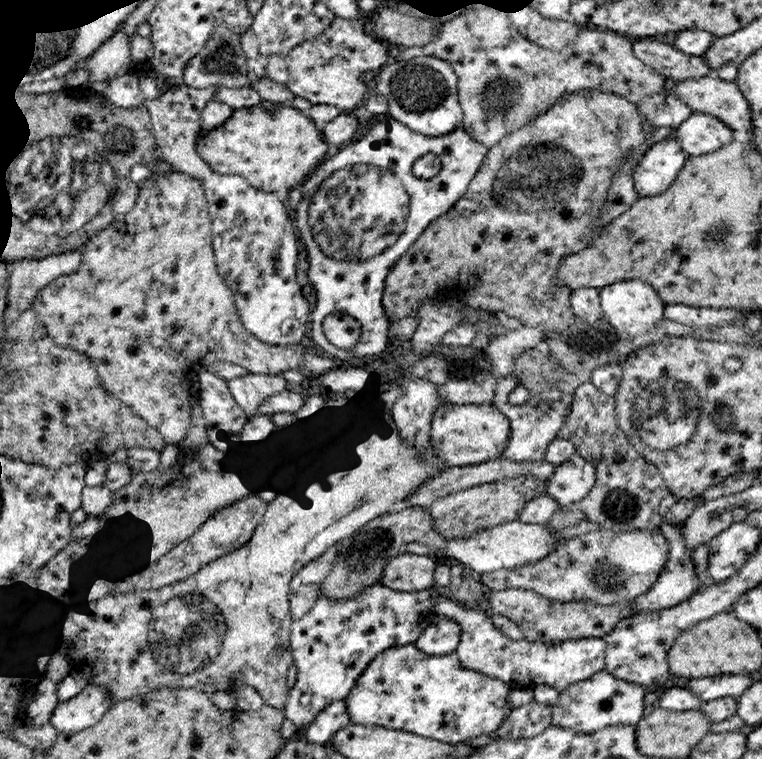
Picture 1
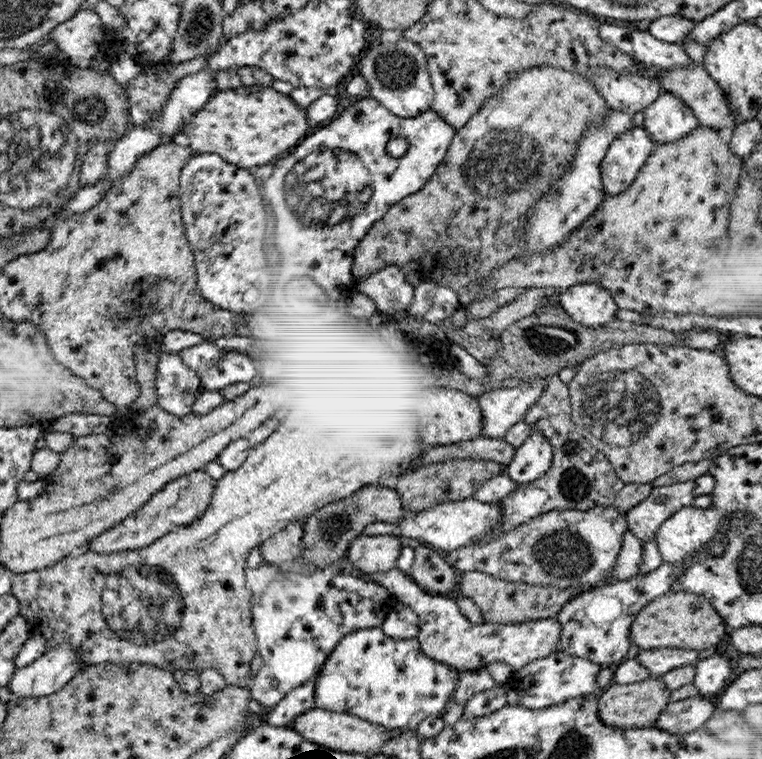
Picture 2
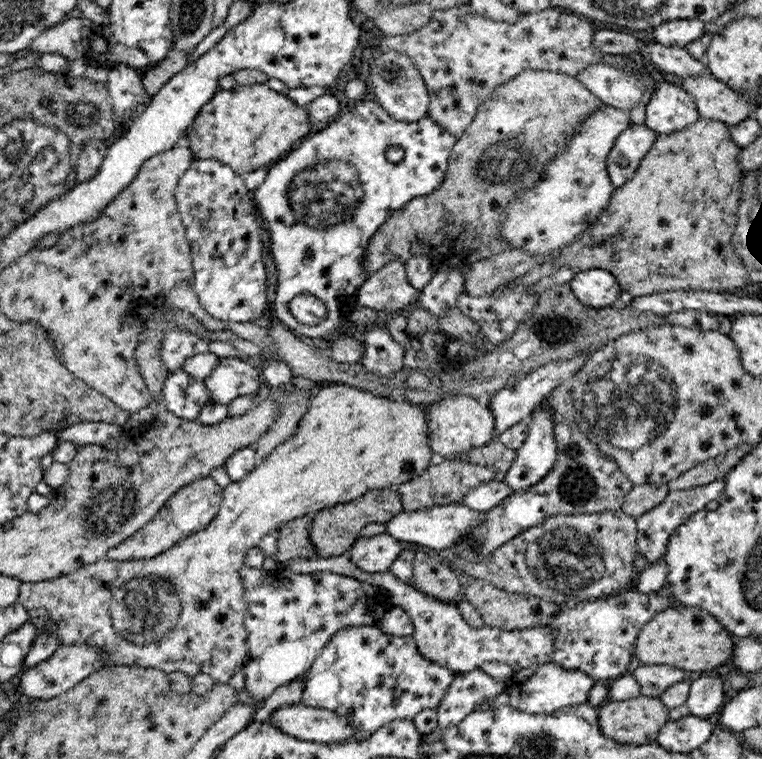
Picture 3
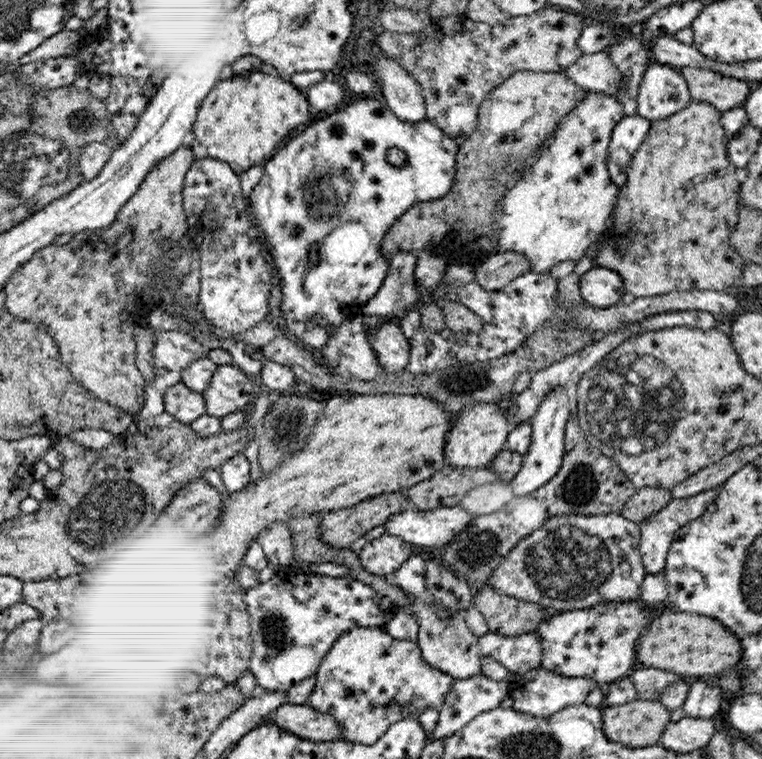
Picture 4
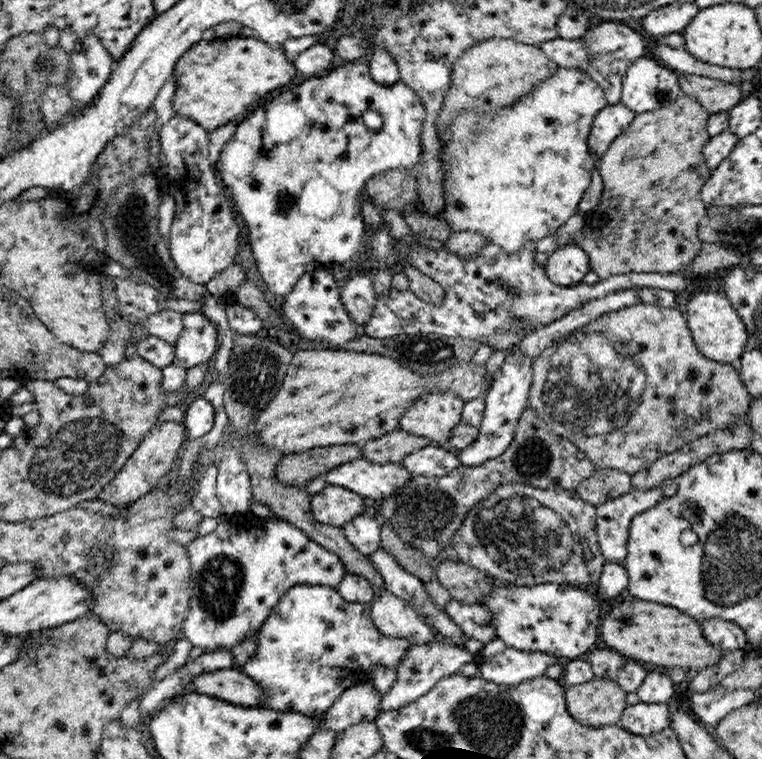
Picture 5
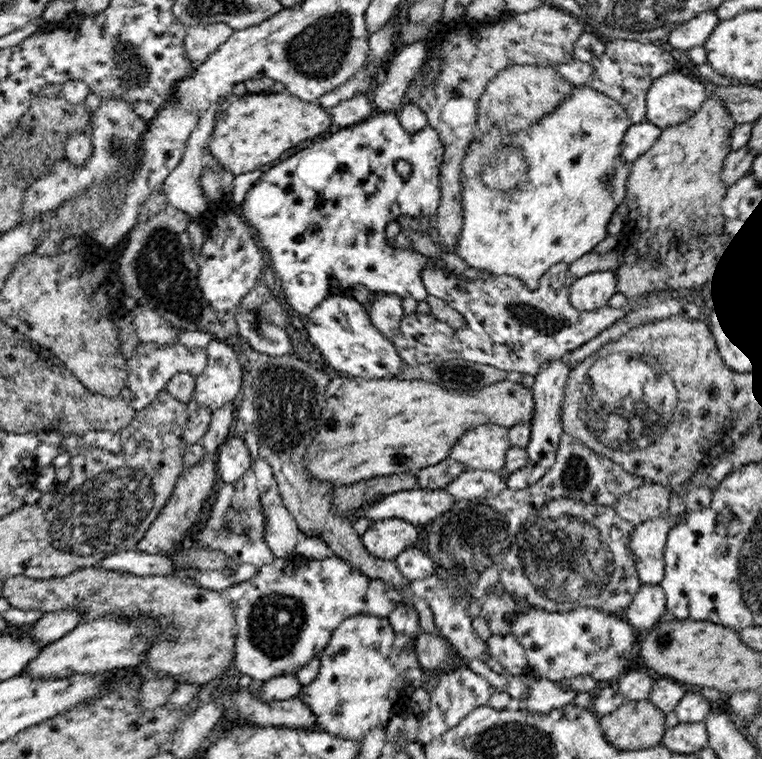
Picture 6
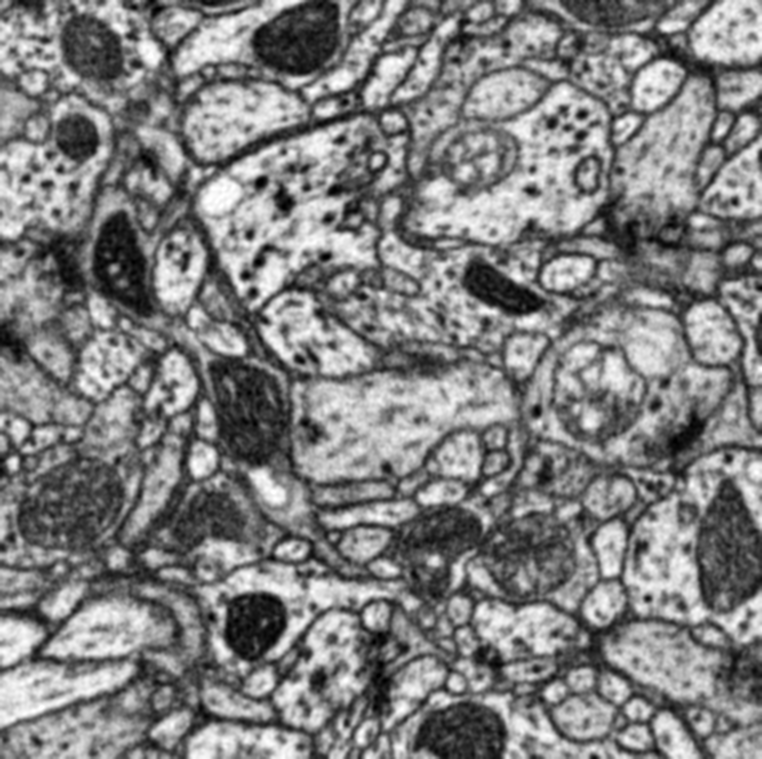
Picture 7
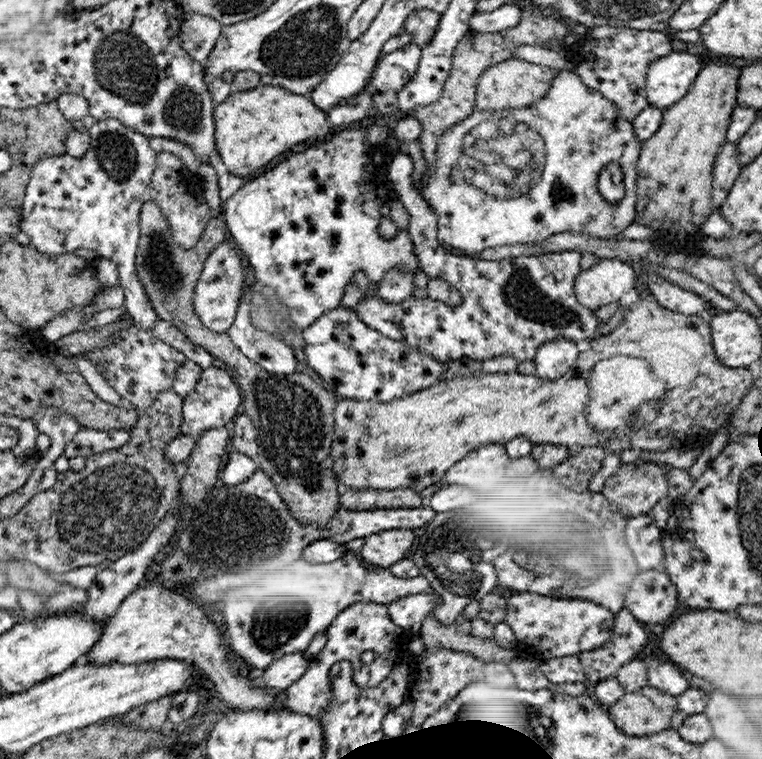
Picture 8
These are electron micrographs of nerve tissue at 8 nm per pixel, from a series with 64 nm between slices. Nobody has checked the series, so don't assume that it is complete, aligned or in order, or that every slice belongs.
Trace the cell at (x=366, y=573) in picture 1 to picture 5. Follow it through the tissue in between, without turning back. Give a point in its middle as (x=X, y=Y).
(x=296, y=470)

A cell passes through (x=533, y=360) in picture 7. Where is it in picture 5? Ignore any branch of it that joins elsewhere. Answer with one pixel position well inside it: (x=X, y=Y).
(x=507, y=395)

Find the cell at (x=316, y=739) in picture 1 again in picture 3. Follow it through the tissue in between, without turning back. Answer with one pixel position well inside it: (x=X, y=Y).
(x=290, y=694)

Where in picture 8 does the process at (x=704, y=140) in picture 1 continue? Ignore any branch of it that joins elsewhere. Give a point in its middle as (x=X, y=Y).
(x=670, y=78)

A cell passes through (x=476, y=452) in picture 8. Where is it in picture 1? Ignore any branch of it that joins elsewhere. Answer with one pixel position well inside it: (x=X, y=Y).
(x=463, y=436)

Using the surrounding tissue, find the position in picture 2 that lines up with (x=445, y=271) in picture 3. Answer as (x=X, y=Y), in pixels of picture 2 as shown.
(x=439, y=271)

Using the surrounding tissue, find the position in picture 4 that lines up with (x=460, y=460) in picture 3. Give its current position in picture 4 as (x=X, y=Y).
(x=467, y=463)

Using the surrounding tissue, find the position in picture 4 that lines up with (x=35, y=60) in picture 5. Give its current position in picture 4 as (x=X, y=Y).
(x=69, y=117)

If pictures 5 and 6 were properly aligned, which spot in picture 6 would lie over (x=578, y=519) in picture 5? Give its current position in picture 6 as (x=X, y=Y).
(x=618, y=538)

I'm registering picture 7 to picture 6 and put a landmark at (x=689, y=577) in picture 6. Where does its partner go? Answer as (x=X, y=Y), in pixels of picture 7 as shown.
(x=648, y=573)

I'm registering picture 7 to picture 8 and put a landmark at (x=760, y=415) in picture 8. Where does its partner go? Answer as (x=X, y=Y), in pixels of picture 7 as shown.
(x=731, y=418)

